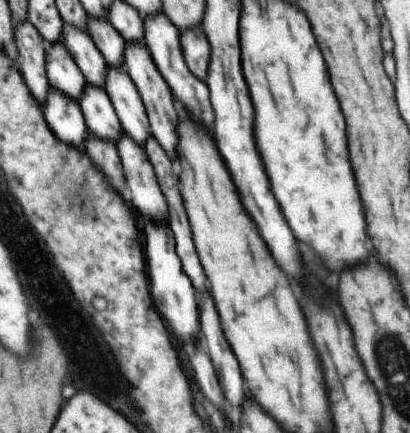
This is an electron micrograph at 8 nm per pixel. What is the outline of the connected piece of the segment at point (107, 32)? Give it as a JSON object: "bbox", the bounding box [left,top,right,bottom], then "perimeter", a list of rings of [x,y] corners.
{"bbox":[86,17,125,68],"perimeter":[[[88,17],[86,31],[92,38],[96,50],[100,52],[105,66],[121,68],[123,66],[122,54],[124,54],[125,42],[107,20],[105,18],[96,20],[96,18]]]}

